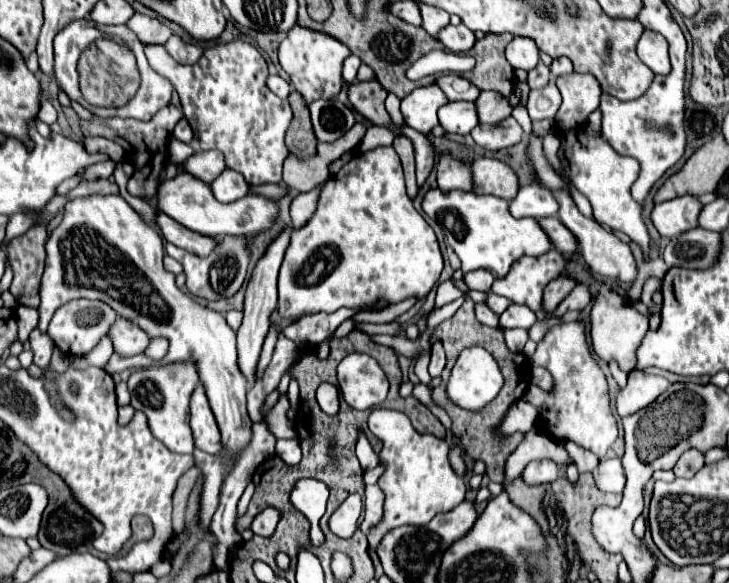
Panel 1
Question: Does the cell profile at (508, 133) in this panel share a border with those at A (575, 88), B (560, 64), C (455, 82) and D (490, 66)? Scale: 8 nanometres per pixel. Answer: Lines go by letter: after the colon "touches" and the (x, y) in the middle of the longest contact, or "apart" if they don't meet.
A: apart
B: apart
C: apart
D: apart

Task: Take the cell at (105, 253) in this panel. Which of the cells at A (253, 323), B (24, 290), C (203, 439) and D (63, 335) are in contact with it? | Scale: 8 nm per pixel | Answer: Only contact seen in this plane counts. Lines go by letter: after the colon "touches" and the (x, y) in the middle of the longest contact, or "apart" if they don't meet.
A: touches (237, 361)
B: touches (43, 268)
C: touches (215, 424)
D: touches (82, 298)

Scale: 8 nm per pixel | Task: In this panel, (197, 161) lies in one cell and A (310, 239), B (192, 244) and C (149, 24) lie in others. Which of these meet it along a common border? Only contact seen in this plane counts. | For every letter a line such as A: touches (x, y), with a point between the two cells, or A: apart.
A: apart
B: apart
C: apart

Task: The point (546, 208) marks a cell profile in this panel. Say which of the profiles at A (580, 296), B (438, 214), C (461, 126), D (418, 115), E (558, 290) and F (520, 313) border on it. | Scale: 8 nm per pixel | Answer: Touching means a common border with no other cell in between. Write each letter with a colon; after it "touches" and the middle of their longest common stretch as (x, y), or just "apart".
A: apart
B: touches (518, 217)
C: apart
D: apart
E: apart
F: apart

